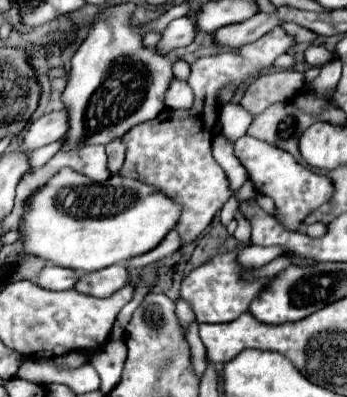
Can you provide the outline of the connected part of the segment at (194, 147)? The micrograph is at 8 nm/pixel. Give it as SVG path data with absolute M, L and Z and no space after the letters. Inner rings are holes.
M275 27L257 39L251 45L241 47L239 51L227 51L211 57L199 57L191 63L191 75L187 83L195 93L195 101L191 109L163 109L157 119L139 123L129 129L121 141L125 143L125 165L121 167L121 175L133 177L145 183L151 183L177 199L183 205L183 213L177 225L177 231L185 243L191 243L207 225L213 221L215 213L227 203L233 195L229 187L229 179L219 163L211 155L213 141L213 123L219 117L219 93L223 87L233 85L235 93L243 89L243 85L259 77L261 71L269 69L273 61L295 47L297 41L293 35L285 33L283 27Z

